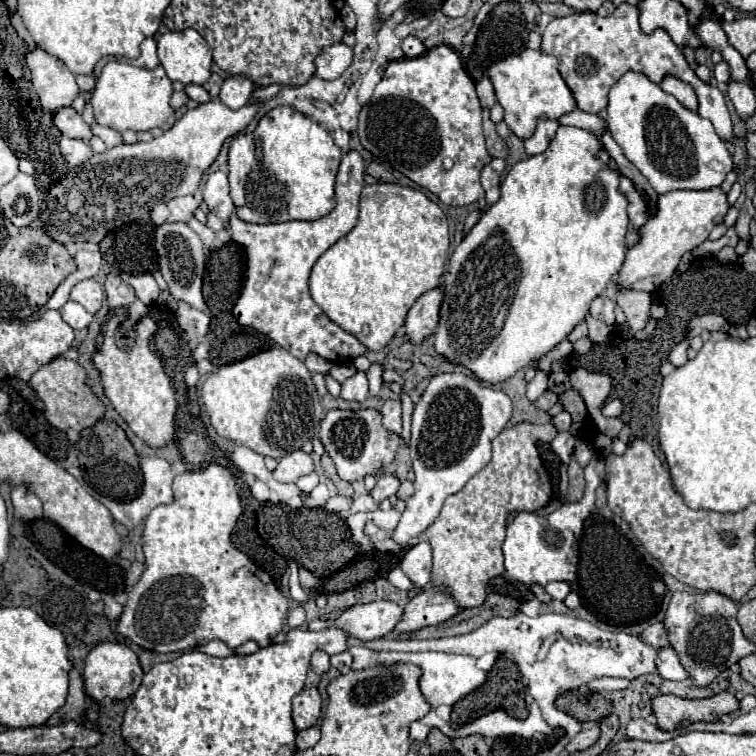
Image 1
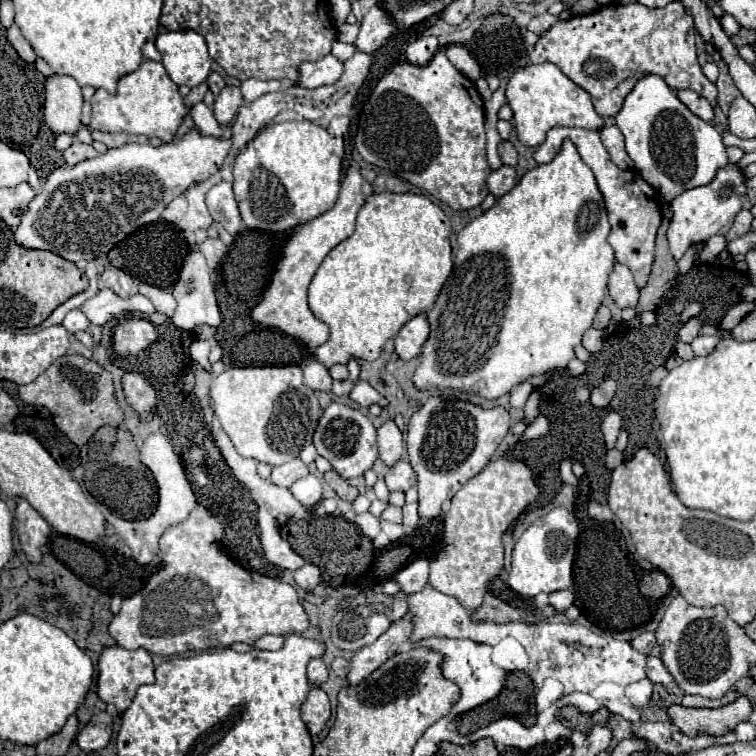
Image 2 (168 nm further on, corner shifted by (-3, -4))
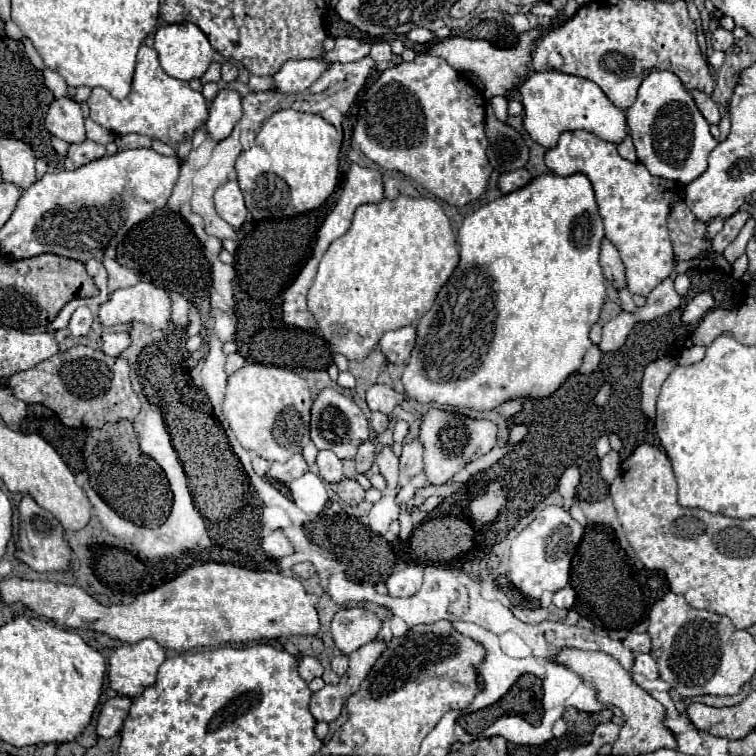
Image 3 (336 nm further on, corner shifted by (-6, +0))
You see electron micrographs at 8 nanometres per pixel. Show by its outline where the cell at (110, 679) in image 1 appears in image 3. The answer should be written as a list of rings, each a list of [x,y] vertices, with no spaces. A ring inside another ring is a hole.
[[[153,638],[137,644],[123,644],[109,658],[111,688],[127,698],[137,698],[157,680],[157,670],[165,662],[165,648]]]

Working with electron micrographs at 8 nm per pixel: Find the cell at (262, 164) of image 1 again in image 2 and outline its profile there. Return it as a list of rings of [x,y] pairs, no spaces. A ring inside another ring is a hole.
[[[308,120],[264,126],[252,138],[252,142],[248,142],[246,150],[240,152],[234,160],[234,196],[244,224],[252,230],[284,232],[328,212],[338,200],[342,158],[344,158],[342,138],[330,136],[322,126],[316,126]]]

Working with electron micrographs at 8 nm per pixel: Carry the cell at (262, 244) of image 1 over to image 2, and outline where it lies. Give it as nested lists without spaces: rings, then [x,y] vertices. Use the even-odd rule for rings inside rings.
[[[350,166],[346,170],[346,176],[340,186],[340,196],[338,202],[334,204],[332,210],[324,212],[322,216],[286,232],[280,258],[276,262],[276,270],[272,272],[272,280],[268,288],[264,290],[262,300],[250,310],[250,318],[254,322],[260,322],[264,326],[274,326],[282,332],[286,332],[292,338],[302,340],[308,348],[318,348],[330,338],[330,328],[322,320],[318,320],[310,306],[308,306],[308,286],[310,280],[314,278],[314,272],[326,258],[326,254],[338,246],[342,240],[352,236],[354,224],[356,224],[356,214],[362,208],[366,196],[372,194],[372,184],[366,182],[356,166]]]

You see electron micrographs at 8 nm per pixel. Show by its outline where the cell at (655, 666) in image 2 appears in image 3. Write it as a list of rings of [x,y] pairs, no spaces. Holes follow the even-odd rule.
[[[635,654],[635,662],[633,662],[631,672],[643,674],[643,676],[649,678],[649,680],[659,678],[659,674],[657,674],[657,664],[655,664],[655,660],[653,660],[649,654]]]

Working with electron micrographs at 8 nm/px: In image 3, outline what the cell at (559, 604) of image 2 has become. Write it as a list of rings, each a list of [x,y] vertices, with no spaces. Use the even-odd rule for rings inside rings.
[[[571,586],[561,588],[559,592],[553,594],[553,604],[555,604],[557,608],[571,608],[573,602],[575,602],[575,592],[573,592]]]

